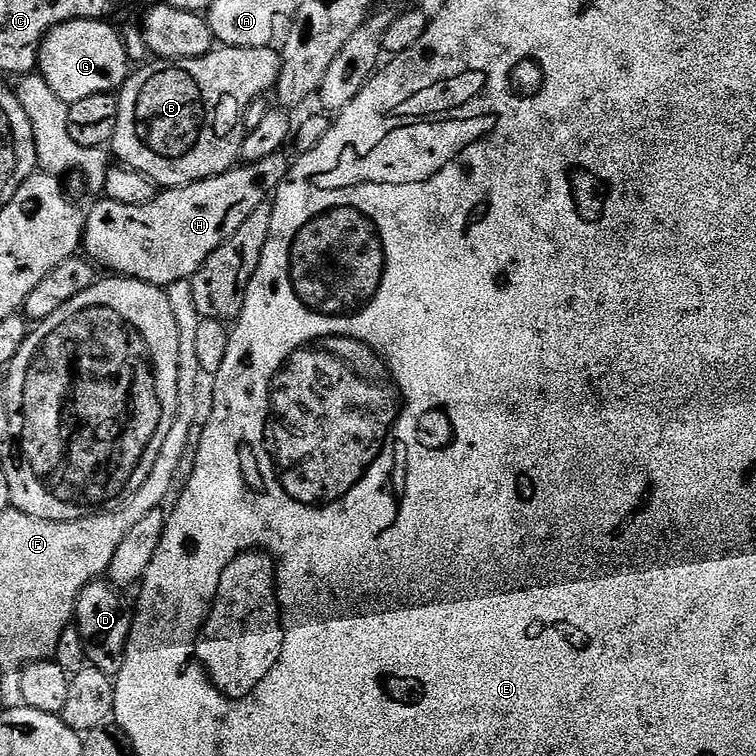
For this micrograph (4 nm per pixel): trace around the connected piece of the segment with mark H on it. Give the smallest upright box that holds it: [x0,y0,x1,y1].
[83,154,290,290]

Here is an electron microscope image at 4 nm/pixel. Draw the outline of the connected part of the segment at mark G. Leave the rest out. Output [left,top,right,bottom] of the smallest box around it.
[38,20,130,105]

